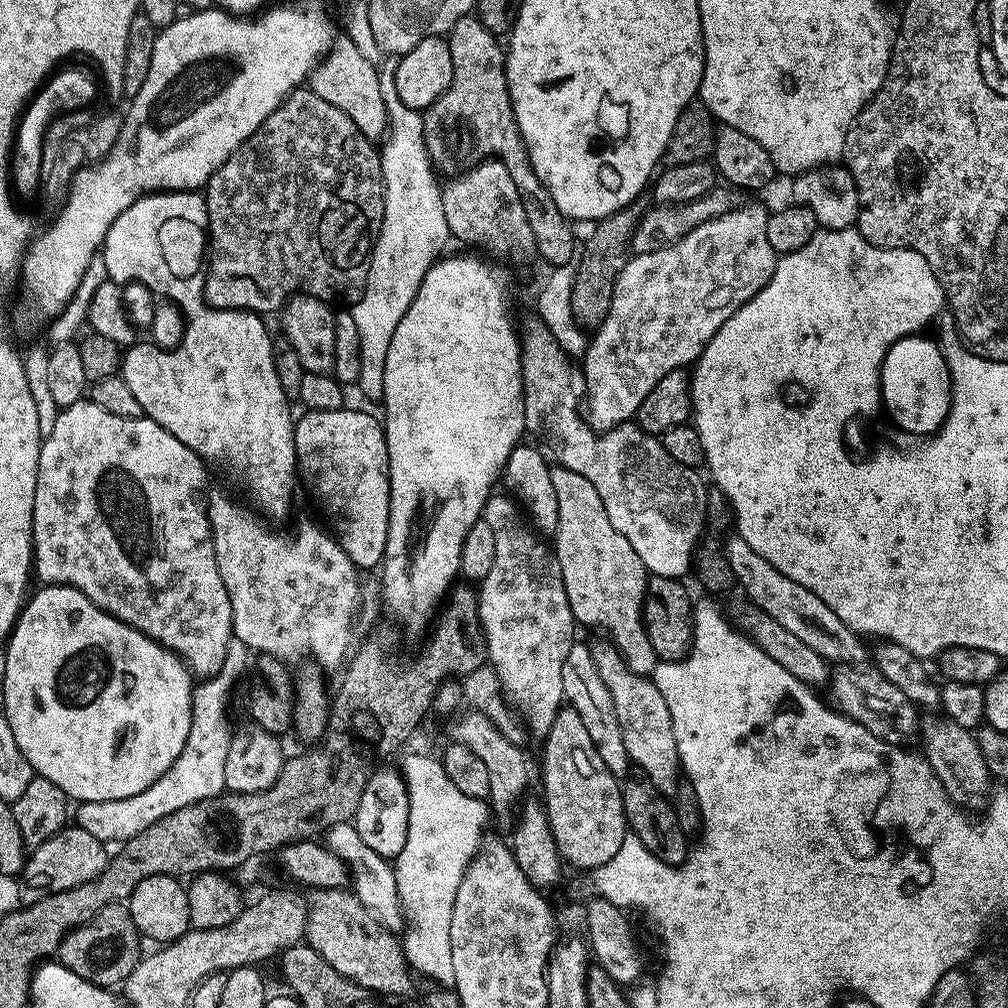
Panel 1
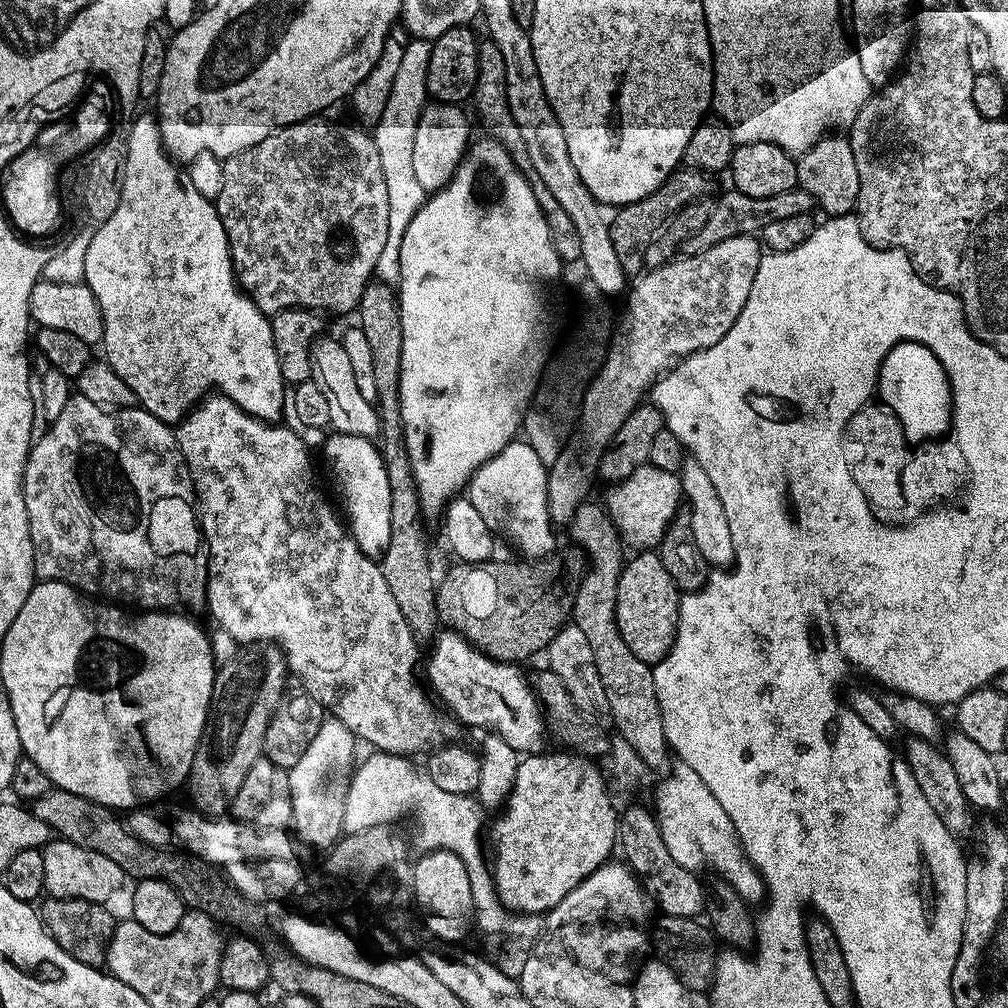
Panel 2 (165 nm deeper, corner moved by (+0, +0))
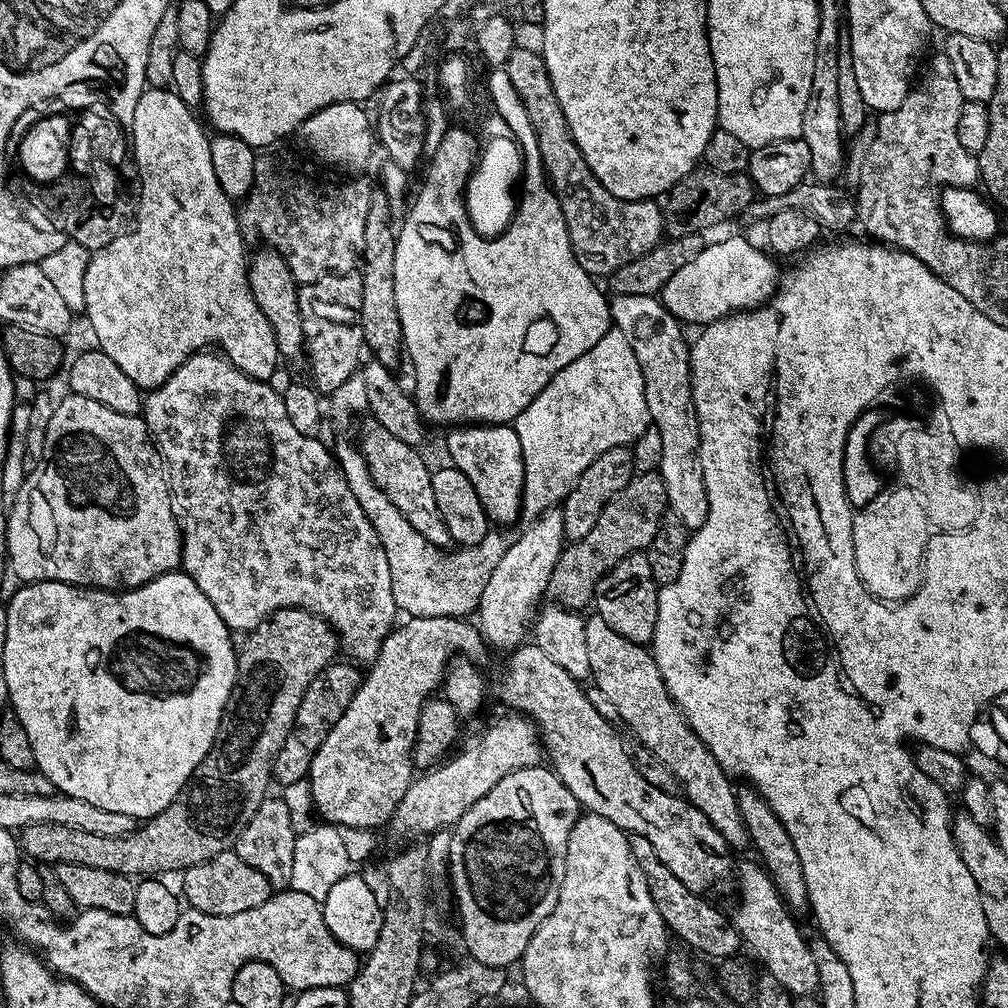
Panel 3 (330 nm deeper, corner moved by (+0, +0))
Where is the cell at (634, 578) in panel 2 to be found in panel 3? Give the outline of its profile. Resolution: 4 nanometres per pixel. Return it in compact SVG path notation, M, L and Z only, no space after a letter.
M631 552L618 566L614 566L598 582L594 597L595 615L622 634L622 638L630 638L635 644L651 645L652 635L658 622L658 585L654 578L654 570L650 570L650 562L644 552Z

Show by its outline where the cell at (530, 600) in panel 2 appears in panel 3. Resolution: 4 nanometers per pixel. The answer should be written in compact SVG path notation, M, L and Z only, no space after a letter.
M659 471L633 476L621 492L610 498L606 510L602 510L598 522L594 522L590 529L590 534L581 540L571 541L565 547L548 583L547 599L559 604L561 608L584 610L587 604L589 607L600 579L631 552L647 550L650 542L654 542L654 534L658 534L658 526L668 511L666 482L662 482Z

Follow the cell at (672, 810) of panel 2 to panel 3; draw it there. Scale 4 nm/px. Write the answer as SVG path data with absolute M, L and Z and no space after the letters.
M759 863L744 864L741 868L739 865L738 884L739 880L740 901L737 902L736 909L730 912L730 922L738 930L746 948L749 948L747 951L759 961L763 971L774 974L774 978L778 978L778 982L782 982L782 986L786 986L793 997L811 997L820 987L818 966L814 966L806 936L800 933L800 928L796 925L797 917L784 903L774 882Z

